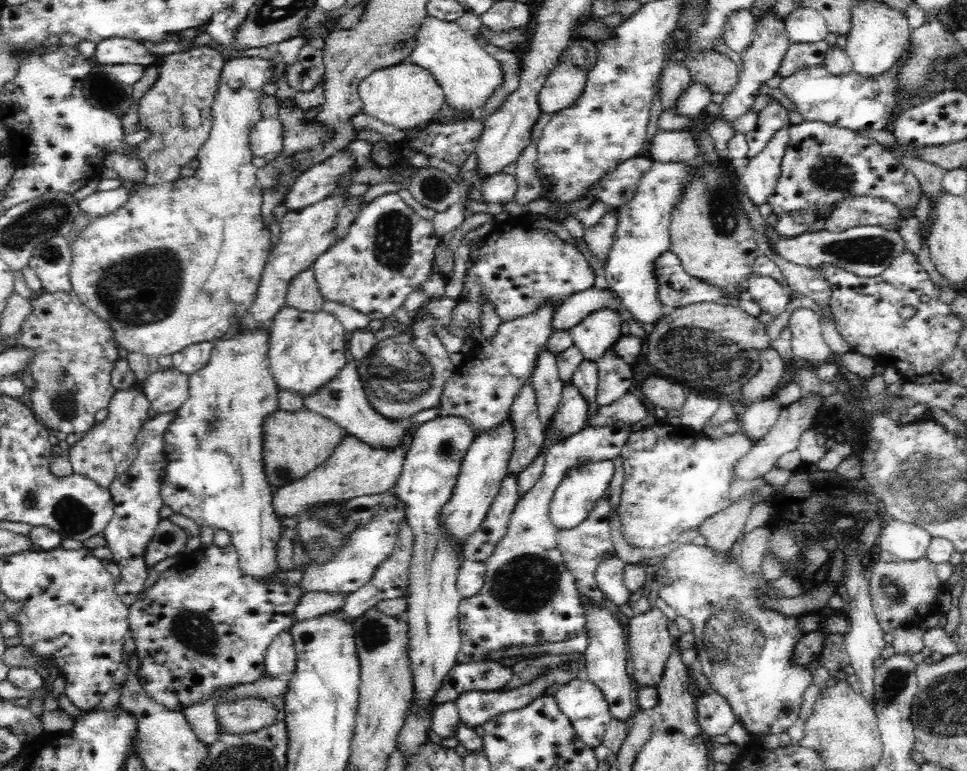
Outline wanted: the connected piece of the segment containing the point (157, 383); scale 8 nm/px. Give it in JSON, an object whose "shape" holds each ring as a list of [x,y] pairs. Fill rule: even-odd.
{"shape":[[[159,368],[147,376],[141,391],[158,413],[174,412],[189,396],[189,375],[174,368]]]}

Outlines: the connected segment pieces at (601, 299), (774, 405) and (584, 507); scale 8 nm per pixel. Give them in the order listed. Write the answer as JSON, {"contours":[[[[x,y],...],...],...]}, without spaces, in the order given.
{"contours":[[[[591,286],[582,292],[573,294],[561,305],[557,306],[554,318],[552,318],[553,332],[560,332],[560,330],[570,331],[573,326],[586,318],[588,313],[600,310],[600,308],[611,308],[619,312],[620,304],[621,302],[614,297],[610,289],[604,290]]],[[[775,397],[751,404],[740,412],[740,432],[755,442],[759,441],[774,426],[783,407]]],[[[612,460],[588,462],[588,464],[568,468],[568,472],[549,502],[549,517],[552,524],[558,530],[566,530],[578,526],[585,518],[588,518],[590,511],[600,498],[607,496],[613,475],[614,462]]]]}

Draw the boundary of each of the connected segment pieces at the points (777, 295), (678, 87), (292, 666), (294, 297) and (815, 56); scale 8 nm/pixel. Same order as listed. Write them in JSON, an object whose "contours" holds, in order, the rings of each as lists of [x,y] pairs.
{"contours":[[[[750,276],[746,292],[762,307],[762,312],[776,316],[786,310],[790,302],[786,288],[770,276]]],[[[668,61],[660,74],[661,102],[663,110],[674,109],[679,96],[688,88],[692,81],[688,67],[682,61]]],[[[290,631],[280,632],[265,652],[265,676],[281,677],[286,672],[296,670],[296,649]]],[[[312,268],[292,278],[287,290],[286,305],[304,312],[318,313],[323,310],[324,301]]],[[[824,40],[790,43],[777,74],[783,79],[803,68],[822,65],[828,48],[828,43]]]]}

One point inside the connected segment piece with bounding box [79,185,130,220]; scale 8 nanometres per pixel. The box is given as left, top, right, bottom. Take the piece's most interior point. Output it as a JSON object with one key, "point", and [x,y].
{"point":[99,203]}

